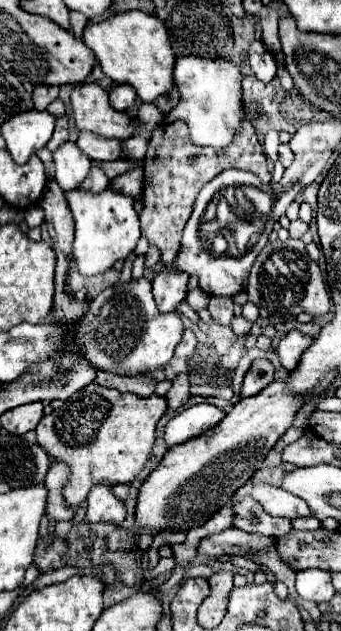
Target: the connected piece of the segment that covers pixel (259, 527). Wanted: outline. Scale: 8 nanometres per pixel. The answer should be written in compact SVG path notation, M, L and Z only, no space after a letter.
M244 497L240 503L232 505L232 509L236 511L236 519L234 519L234 527L248 531L248 533L260 533L260 535L272 535L272 537L280 537L280 535L288 535L292 531L292 521L290 519L282 519L282 517L274 517L268 515L254 499Z

